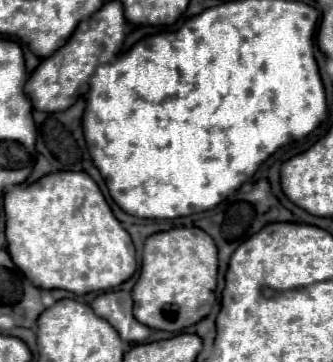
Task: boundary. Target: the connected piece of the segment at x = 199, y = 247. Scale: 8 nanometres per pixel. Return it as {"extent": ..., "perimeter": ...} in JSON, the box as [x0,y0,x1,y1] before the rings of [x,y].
{"extent":[133,227,217,333],"perimeter":[[[177,227],[151,235],[143,245],[141,275],[133,287],[133,315],[147,327],[177,333],[199,323],[215,305],[217,247],[197,227]]]}

